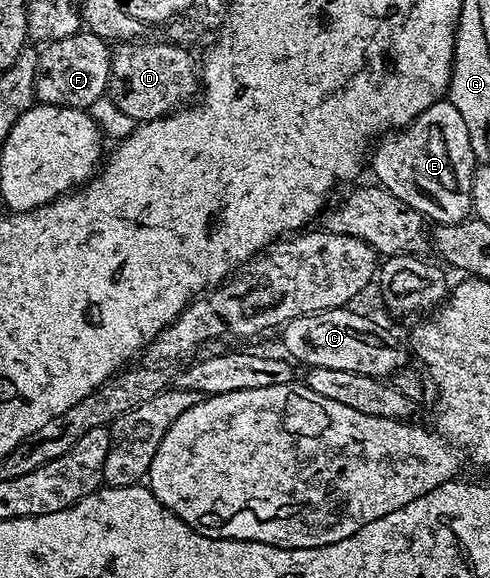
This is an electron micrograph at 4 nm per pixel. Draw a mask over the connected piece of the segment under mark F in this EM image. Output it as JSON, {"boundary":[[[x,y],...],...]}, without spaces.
{"boundary":[[[82,31],[75,35],[67,35],[58,41],[48,42],[40,50],[37,59],[37,91],[35,94],[38,102],[85,109],[95,99],[106,96],[110,85],[111,49],[106,38],[99,34]]]}

